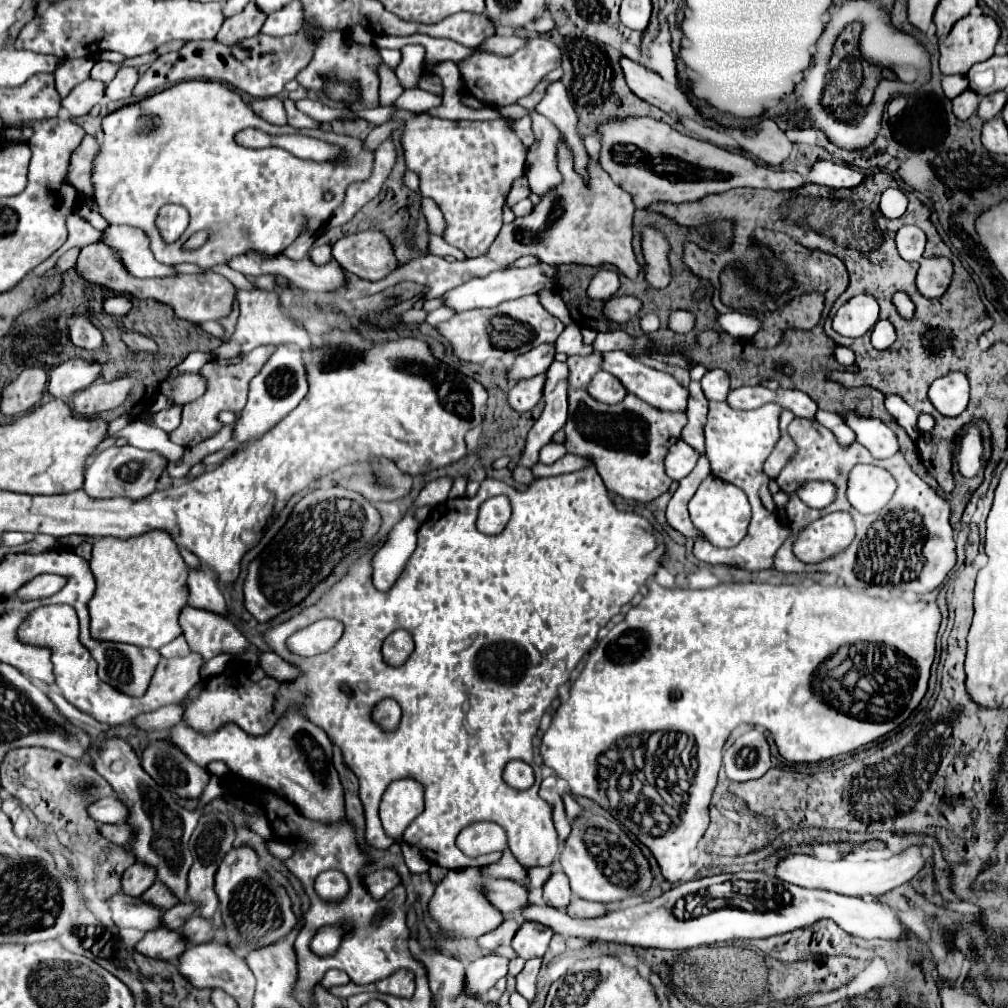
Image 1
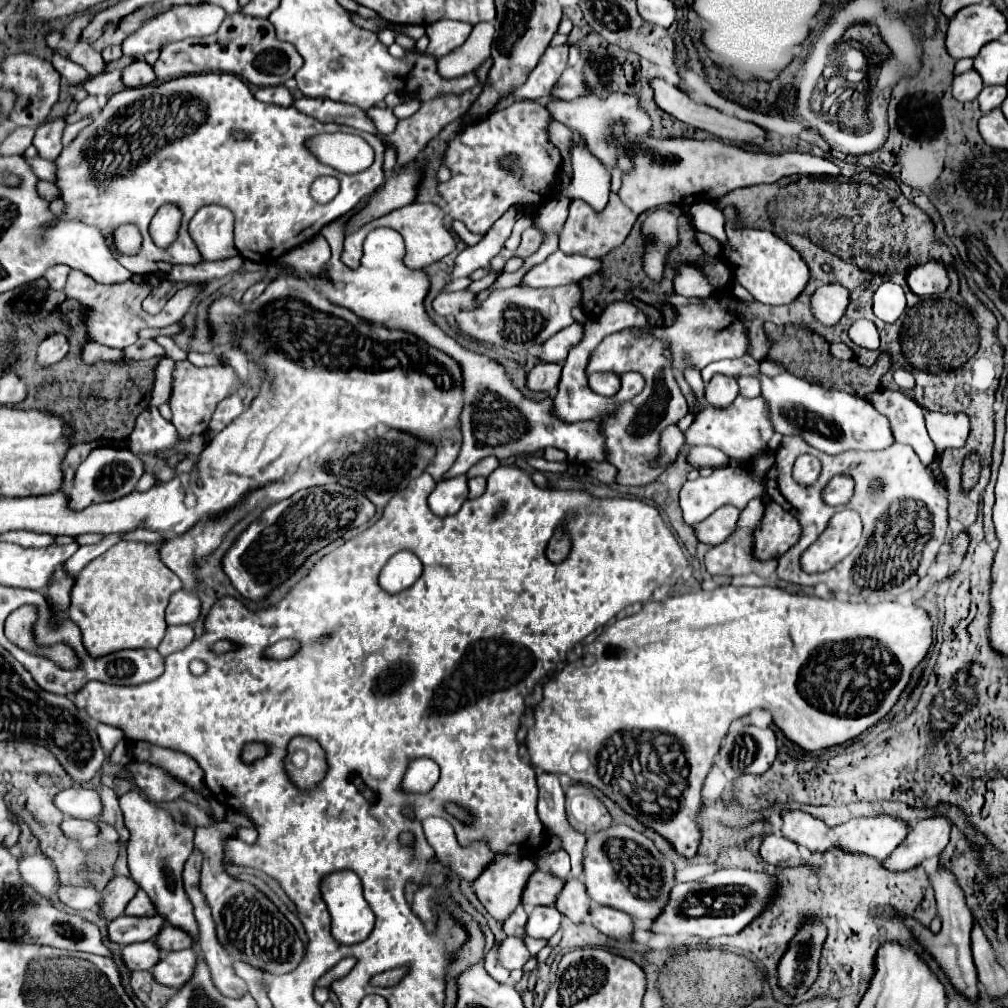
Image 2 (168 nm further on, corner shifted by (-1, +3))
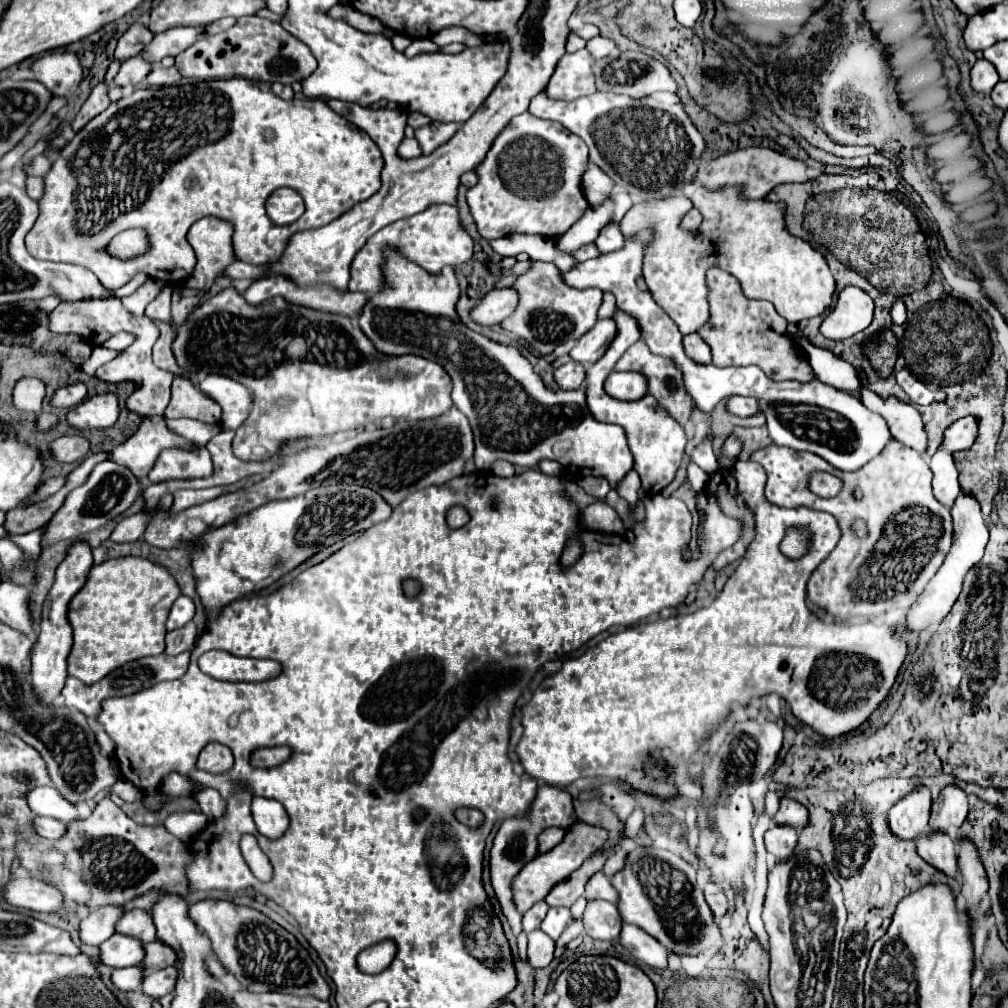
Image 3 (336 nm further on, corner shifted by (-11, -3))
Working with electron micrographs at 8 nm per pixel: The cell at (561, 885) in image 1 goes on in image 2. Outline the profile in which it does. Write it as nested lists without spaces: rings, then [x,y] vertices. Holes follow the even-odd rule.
[[[566,878],[564,890],[560,890],[560,898],[556,898],[556,908],[572,922],[582,922],[590,910],[592,900],[586,894],[584,884],[578,878]]]

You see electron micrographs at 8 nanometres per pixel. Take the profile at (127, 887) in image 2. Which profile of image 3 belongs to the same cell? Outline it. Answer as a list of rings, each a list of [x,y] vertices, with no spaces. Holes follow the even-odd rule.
[[[106,906],[106,908],[100,908],[96,912],[90,912],[80,922],[78,932],[80,932],[82,944],[100,946],[104,940],[108,940],[114,934],[114,926],[122,914],[124,914],[124,910],[118,906]]]

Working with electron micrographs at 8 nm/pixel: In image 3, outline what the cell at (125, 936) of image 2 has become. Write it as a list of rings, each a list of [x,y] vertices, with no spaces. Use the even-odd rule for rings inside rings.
[[[114,934],[100,946],[98,962],[116,970],[116,968],[126,968],[126,966],[138,966],[142,958],[144,958],[144,950],[142,950],[140,940]]]

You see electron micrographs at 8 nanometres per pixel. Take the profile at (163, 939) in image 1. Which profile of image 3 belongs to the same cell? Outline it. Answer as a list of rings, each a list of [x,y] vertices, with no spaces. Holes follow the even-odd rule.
[[[132,966],[132,968],[120,968],[114,970],[110,980],[112,984],[122,990],[122,992],[130,992],[130,990],[138,990],[142,986],[142,978],[144,978],[144,970],[142,966]]]

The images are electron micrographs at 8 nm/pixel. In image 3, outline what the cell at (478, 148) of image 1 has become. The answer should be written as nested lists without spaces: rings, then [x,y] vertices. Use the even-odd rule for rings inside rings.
[[[524,112],[494,140],[494,146],[476,168],[480,180],[466,194],[478,232],[486,240],[508,234],[538,234],[544,238],[564,236],[590,208],[582,192],[582,176],[588,170],[584,140],[554,120],[542,120]]]

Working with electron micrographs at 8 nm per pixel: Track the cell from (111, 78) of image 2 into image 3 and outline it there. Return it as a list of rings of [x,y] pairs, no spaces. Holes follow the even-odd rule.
[[[136,54],[128,60],[124,60],[120,72],[116,74],[114,82],[118,86],[124,86],[124,88],[130,88],[130,86],[136,86],[138,82],[142,82],[152,70],[152,64],[142,56],[142,54]]]

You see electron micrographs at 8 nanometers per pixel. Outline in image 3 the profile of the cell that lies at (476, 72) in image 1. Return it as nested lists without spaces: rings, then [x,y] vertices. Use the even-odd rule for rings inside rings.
[[[584,48],[574,54],[564,54],[556,70],[548,82],[546,92],[552,98],[560,100],[574,100],[578,96],[594,94],[596,92],[596,78],[594,78],[594,58]]]

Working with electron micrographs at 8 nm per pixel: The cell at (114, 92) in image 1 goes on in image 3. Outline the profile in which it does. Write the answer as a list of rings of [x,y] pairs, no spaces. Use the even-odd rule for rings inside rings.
[[[158,66],[158,68],[154,68],[150,74],[148,74],[148,84],[152,86],[152,88],[162,88],[162,86],[174,86],[174,84],[178,84],[180,80],[182,80],[182,74],[178,72],[178,68],[176,66],[172,66],[172,68],[162,68],[162,66]]]

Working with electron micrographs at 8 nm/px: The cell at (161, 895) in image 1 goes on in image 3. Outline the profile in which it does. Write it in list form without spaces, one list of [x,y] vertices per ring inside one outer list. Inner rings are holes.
[[[142,910],[124,912],[116,924],[116,932],[124,936],[134,936],[136,940],[142,940],[144,944],[150,940],[156,940],[156,928],[154,928],[152,916]]]

